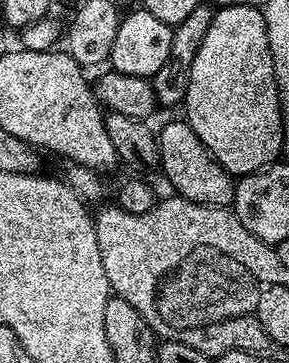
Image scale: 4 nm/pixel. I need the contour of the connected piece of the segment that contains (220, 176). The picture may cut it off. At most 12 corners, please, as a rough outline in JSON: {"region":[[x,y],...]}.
{"region":[[187,120],[156,133],[159,172],[171,192],[219,209],[236,181]]}

